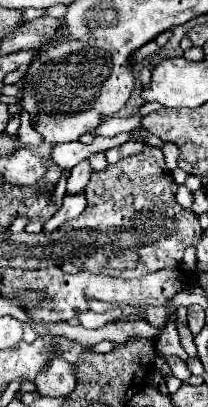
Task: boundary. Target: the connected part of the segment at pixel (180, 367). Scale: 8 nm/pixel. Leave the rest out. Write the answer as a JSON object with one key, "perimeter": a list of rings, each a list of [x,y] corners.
{"perimeter":[[[170,355],[170,357],[166,357],[166,361],[168,361],[168,365],[170,365],[170,369],[172,369],[172,375],[174,377],[178,377],[178,379],[186,379],[186,377],[190,377],[192,373],[188,371],[188,367],[186,367],[186,363],[180,359],[180,357],[176,357],[176,355]]]}

